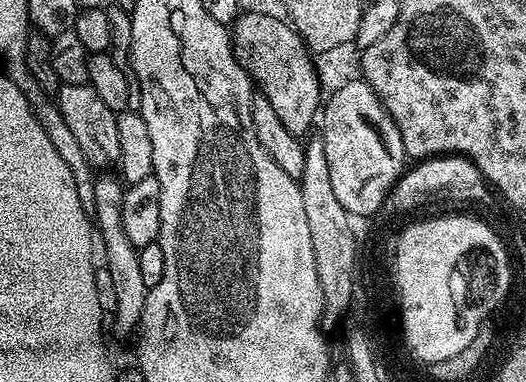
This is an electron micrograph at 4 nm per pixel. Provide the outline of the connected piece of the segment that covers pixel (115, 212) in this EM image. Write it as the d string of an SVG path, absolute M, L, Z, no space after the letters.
M99 174L95 177L95 210L93 222L97 227L97 236L103 239L103 256L105 266L113 274L114 289L117 290L117 306L113 313L115 328L121 335L127 336L139 327L139 319L145 310L147 287L145 278L141 275L141 258L139 249L129 242L129 234L125 234L123 225L123 193L125 184L118 175Z

